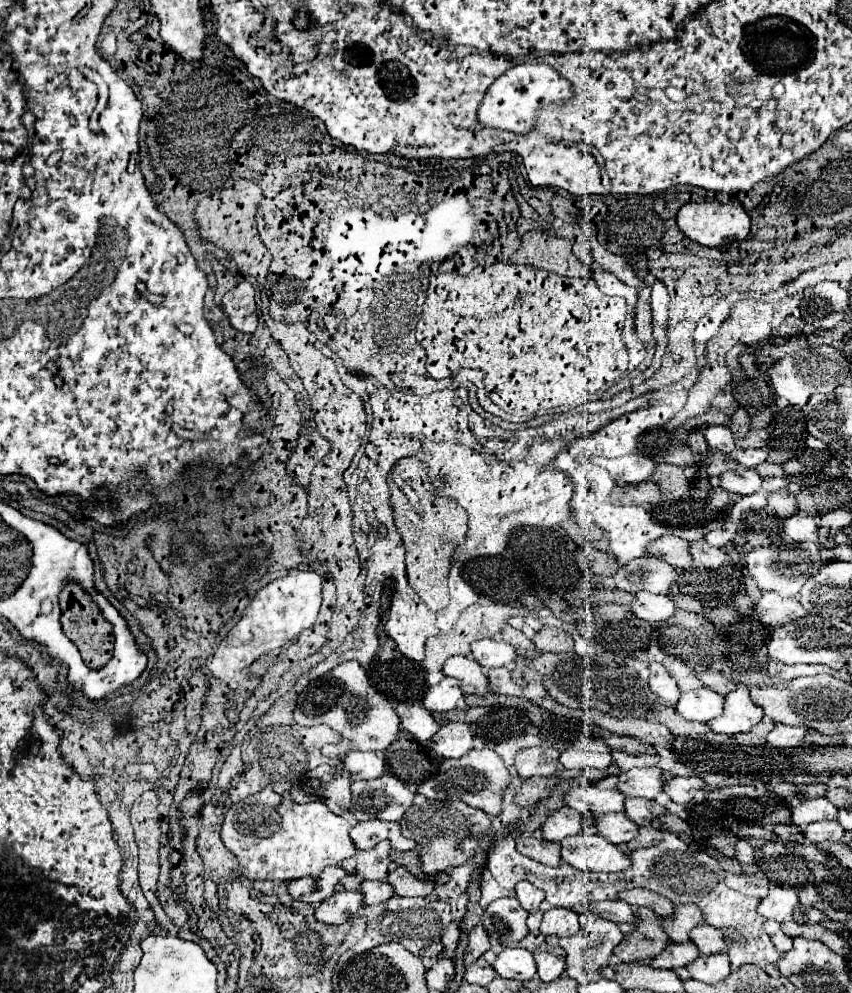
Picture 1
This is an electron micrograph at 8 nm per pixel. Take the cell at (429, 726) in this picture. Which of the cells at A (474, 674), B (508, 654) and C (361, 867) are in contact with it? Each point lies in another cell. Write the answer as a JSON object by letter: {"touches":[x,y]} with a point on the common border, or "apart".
{"A":"apart","B":"apart","C":"apart"}

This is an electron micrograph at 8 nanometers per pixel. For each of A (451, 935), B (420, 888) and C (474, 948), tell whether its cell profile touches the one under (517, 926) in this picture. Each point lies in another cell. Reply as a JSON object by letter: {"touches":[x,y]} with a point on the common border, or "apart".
{"A":"apart","B":"apart","C":{"touches":[486,931]}}

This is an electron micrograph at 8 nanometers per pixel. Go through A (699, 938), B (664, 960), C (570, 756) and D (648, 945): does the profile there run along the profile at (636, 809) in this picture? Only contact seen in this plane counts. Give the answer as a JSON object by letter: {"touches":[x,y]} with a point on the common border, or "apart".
{"A":"apart","B":"apart","C":"apart","D":"apart"}

